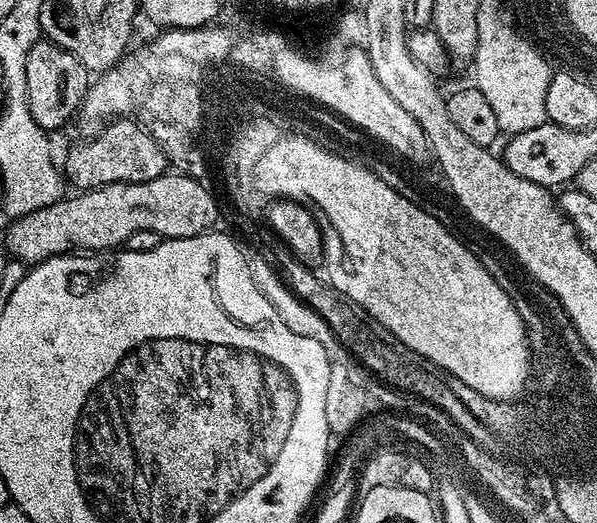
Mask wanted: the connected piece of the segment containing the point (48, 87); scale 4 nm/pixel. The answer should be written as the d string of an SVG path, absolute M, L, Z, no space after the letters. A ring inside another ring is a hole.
M44 38L37 40L35 46L31 46L31 54L27 54L27 102L31 110L31 118L35 118L37 125L44 128L46 132L56 133L56 128L63 127L72 116L78 115L90 83L91 73L85 69L83 62L79 62L75 54L63 50L63 46Z

